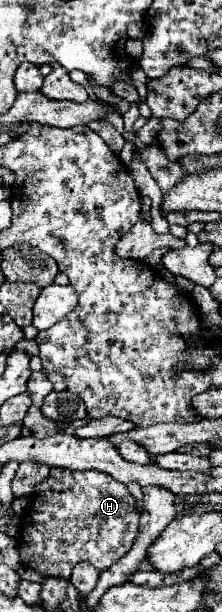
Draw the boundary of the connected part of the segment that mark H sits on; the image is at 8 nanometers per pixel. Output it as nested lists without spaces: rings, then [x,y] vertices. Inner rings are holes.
[[[51,468],[49,478],[35,486],[33,502],[21,516],[17,544],[25,566],[39,574],[69,578],[77,562],[91,562],[103,571],[125,556],[137,536],[137,524],[137,500],[125,484],[95,470],[75,474],[73,470]]]

